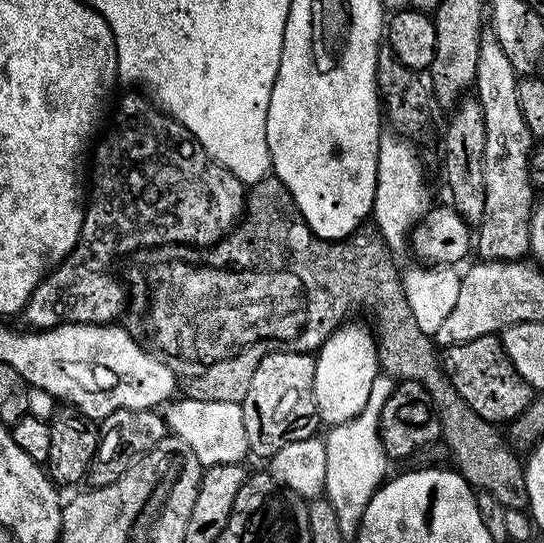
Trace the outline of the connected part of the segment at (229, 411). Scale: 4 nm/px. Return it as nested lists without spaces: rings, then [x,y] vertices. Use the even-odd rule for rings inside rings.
[[[181,398],[169,402],[162,411],[166,426],[173,436],[184,439],[204,467],[216,464],[241,464],[249,454],[240,403]]]

